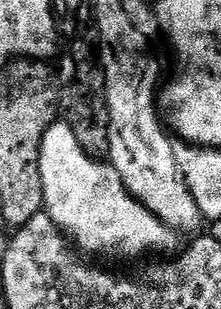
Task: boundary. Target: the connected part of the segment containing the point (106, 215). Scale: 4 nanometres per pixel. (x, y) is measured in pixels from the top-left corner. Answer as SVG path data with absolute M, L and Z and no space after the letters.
M57 122L46 130L40 151L40 173L46 214L71 237L77 249L85 248L88 252L113 252L116 256L140 256L143 252L168 254L173 251L171 248L176 244L177 229L168 227L150 210L139 204L126 190L118 170L112 167L111 163L86 155L82 146L78 146L78 138L74 138L74 130L70 130L68 124Z

